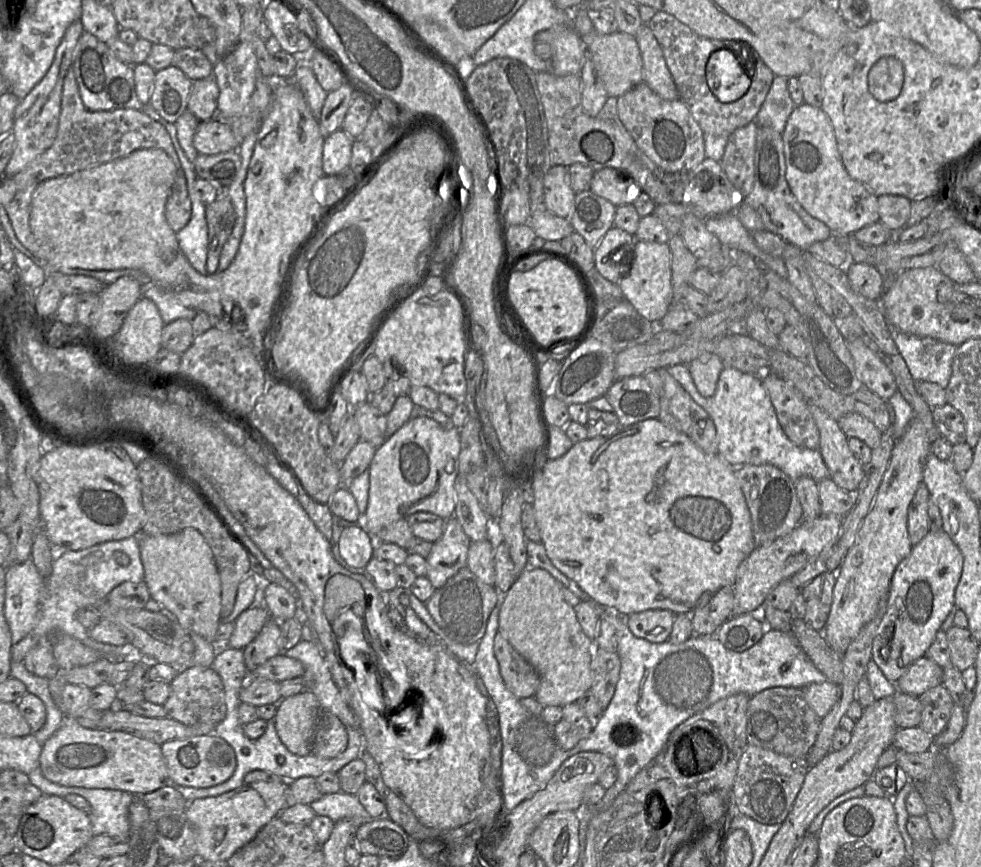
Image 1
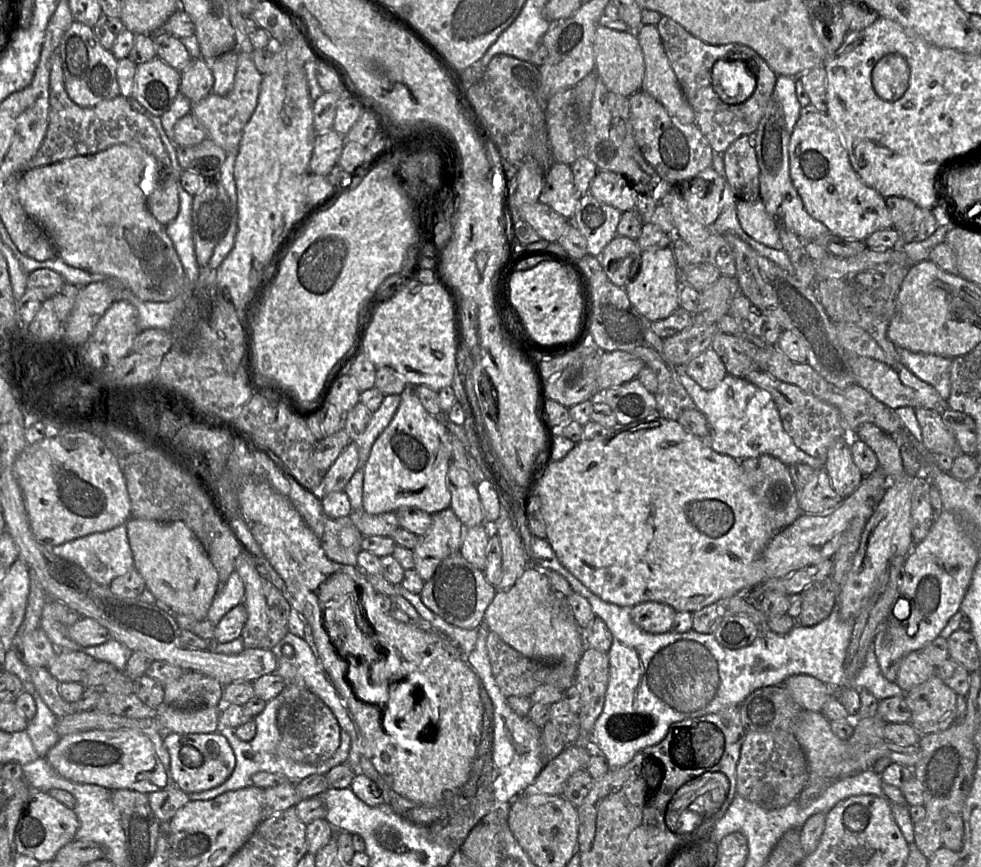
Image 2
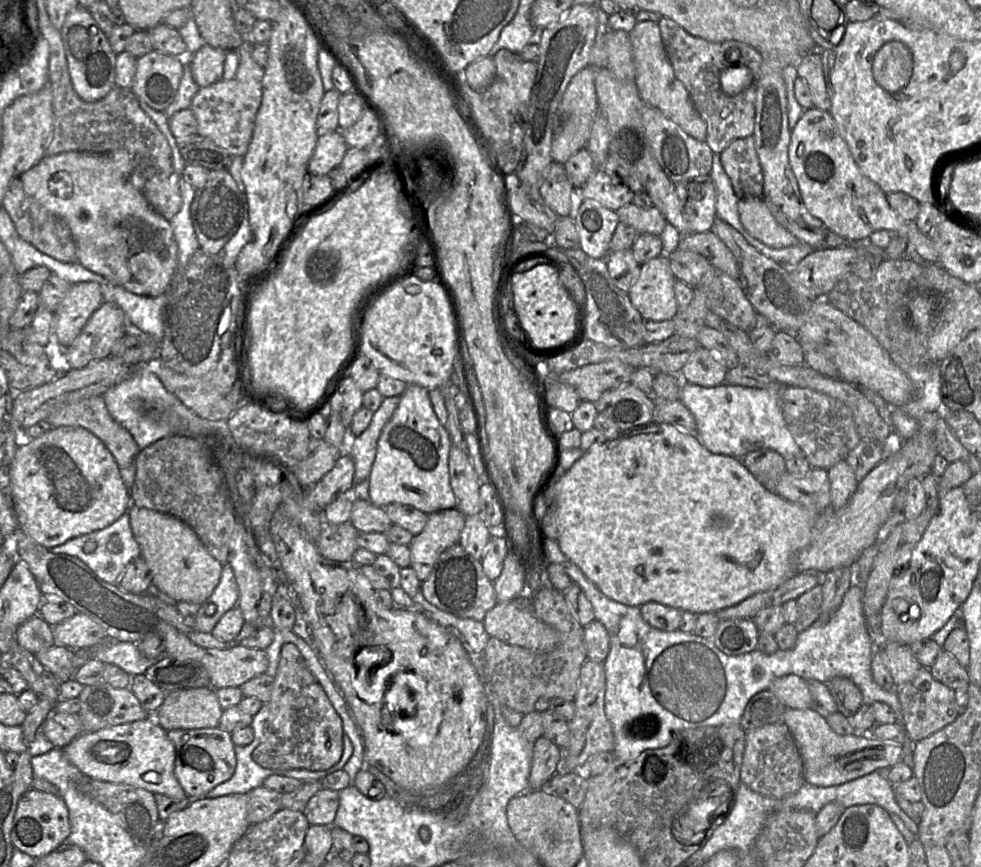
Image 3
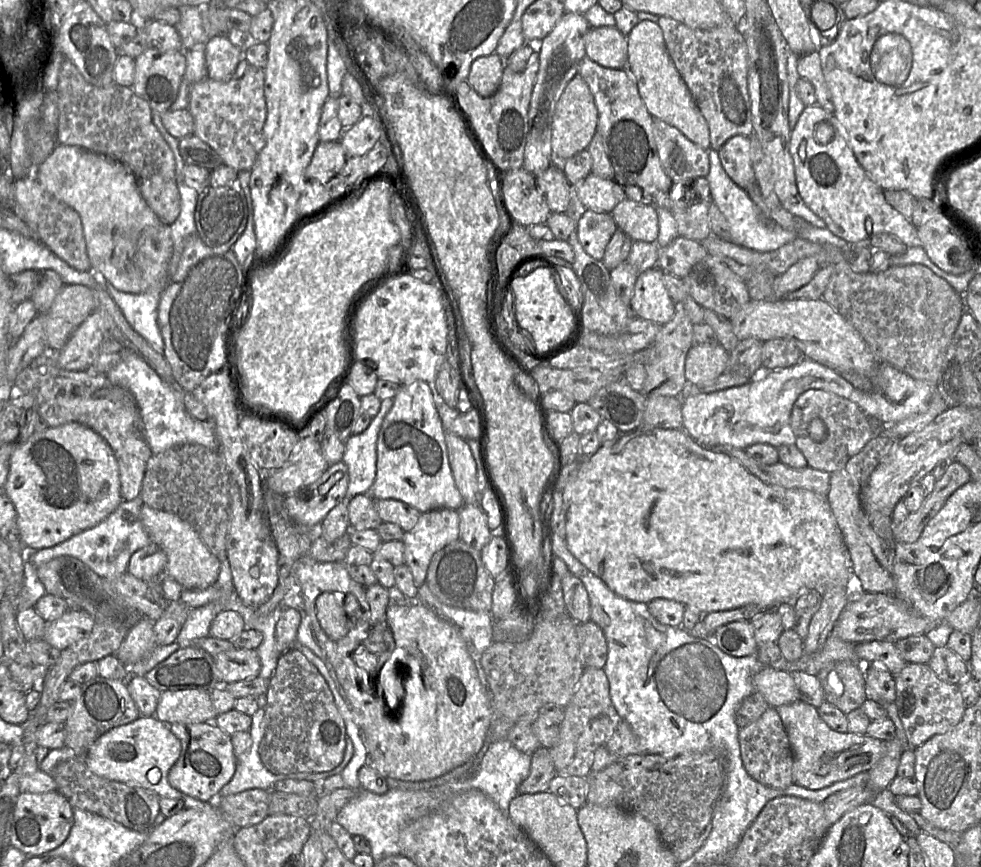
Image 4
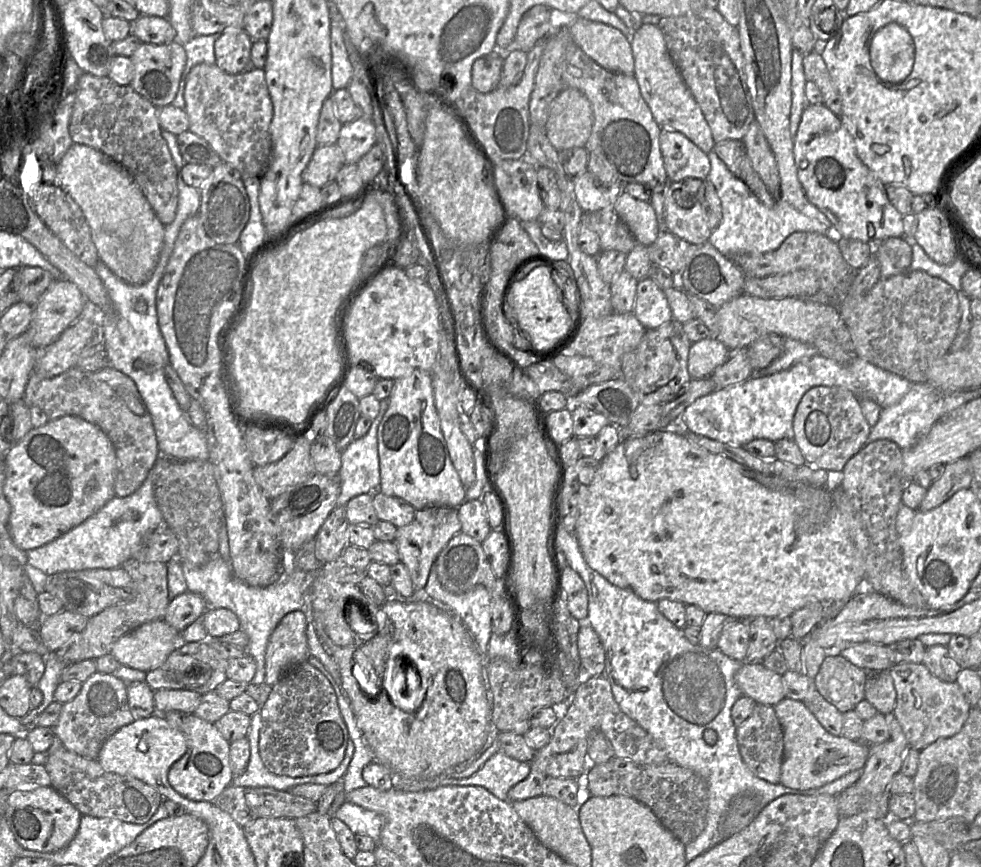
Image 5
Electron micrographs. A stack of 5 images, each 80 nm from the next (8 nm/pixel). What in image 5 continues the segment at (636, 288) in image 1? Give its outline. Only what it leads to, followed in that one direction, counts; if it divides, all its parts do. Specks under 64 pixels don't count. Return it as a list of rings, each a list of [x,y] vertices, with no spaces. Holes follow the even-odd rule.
[[[650,277],[638,281],[632,313],[647,330],[657,329],[673,320],[664,290]]]

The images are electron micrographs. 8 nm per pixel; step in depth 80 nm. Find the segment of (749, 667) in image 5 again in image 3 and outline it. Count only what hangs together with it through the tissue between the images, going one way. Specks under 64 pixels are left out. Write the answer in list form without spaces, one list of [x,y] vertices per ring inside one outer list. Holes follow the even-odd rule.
[[[794,674],[778,677],[771,682],[768,689],[786,708],[811,708],[812,698],[808,683],[802,677]]]

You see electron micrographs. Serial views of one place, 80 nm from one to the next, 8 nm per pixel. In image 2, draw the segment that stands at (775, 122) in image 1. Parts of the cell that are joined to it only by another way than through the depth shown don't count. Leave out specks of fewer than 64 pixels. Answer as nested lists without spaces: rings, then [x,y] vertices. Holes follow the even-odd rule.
[[[776,75],[776,82],[772,93],[772,99],[774,99],[783,110],[786,129],[789,133],[794,129],[802,112],[802,106],[795,93],[795,80],[796,78],[791,76]]]

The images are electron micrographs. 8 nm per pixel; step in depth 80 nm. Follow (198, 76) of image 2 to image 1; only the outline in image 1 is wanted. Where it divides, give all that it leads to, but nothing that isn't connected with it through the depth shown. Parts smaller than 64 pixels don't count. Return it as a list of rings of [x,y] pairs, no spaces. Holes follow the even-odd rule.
[[[213,75],[193,81],[187,110],[200,122],[214,119],[218,96],[219,88]]]

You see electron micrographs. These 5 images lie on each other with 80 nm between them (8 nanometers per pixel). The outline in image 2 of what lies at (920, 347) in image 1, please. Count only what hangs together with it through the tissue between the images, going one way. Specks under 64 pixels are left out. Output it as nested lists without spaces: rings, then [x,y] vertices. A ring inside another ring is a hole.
[[[896,346],[899,362],[914,376],[931,385],[945,400],[950,393],[950,364],[952,358],[934,354],[915,353]]]

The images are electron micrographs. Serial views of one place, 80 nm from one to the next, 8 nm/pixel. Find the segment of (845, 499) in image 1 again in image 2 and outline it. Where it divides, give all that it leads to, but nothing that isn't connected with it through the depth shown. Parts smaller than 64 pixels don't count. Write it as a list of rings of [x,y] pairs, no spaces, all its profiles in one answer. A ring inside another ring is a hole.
[[[824,467],[814,470],[811,480],[796,490],[797,501],[802,513],[818,514],[835,508],[842,498],[835,492]]]

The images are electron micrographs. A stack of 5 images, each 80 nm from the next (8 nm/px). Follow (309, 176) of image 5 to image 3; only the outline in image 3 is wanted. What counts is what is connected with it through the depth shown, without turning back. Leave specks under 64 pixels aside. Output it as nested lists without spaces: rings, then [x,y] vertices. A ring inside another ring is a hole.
[[[342,131],[319,134],[308,164],[308,174],[329,175],[340,166],[347,149]]]

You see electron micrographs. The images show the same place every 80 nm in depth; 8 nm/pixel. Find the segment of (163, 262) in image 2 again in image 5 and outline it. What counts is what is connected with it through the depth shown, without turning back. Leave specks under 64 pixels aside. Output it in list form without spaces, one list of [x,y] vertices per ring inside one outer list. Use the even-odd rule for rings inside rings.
[[[73,143],[57,166],[57,184],[79,205],[91,230],[99,260],[132,285],[149,281],[164,245],[165,225],[160,221],[134,176],[120,163],[92,147]]]

